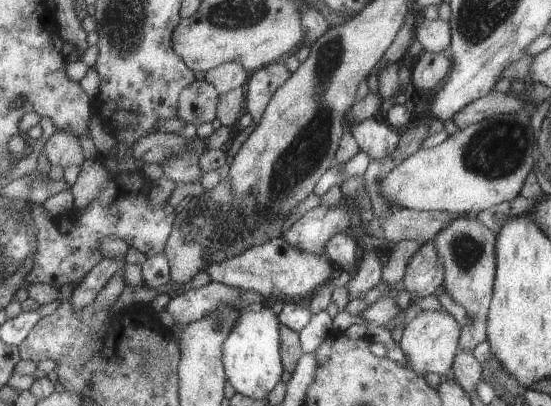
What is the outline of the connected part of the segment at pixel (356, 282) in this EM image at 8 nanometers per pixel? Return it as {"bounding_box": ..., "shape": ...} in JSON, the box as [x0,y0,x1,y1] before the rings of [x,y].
{"bounding_box":[346,250,382,300],"shape":[[[370,250],[364,251],[361,258],[360,269],[346,285],[350,300],[362,300],[368,291],[381,282],[382,265],[376,254]]]}

